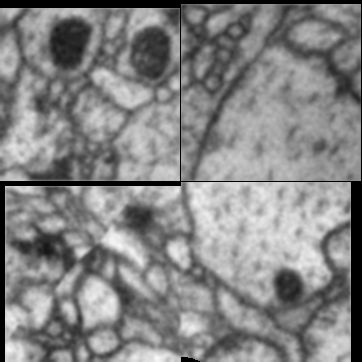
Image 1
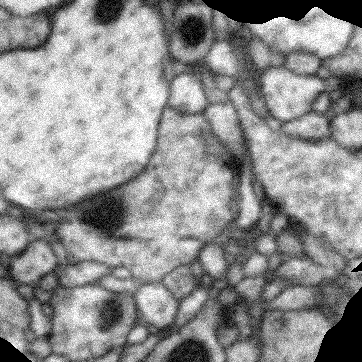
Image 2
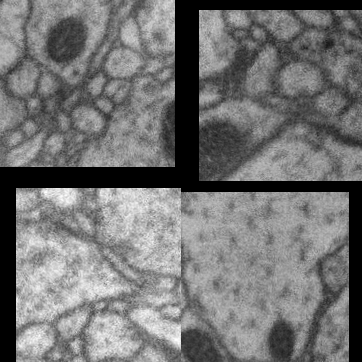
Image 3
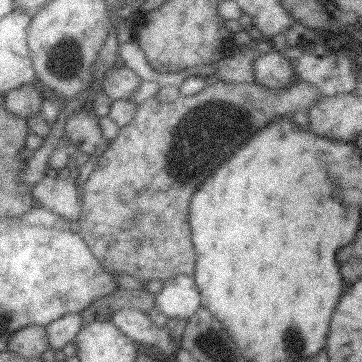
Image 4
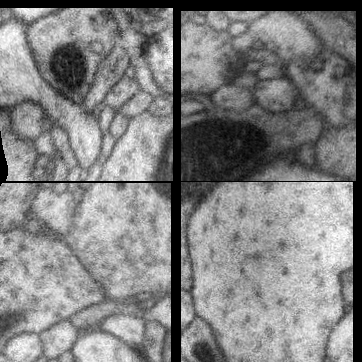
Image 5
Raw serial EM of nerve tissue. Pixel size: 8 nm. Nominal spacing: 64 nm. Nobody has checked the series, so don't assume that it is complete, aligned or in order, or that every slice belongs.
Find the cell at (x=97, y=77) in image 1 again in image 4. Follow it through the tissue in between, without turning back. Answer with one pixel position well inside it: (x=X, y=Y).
(x=121, y=85)

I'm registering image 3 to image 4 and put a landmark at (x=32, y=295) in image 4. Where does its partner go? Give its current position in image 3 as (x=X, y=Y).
(x=41, y=294)

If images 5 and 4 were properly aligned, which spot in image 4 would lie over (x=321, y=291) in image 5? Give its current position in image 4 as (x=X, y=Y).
(x=320, y=271)

